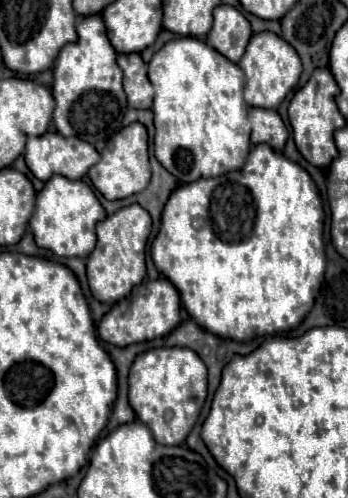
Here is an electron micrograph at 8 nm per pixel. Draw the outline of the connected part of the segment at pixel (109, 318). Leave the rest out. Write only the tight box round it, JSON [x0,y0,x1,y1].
[97,278,181,346]

